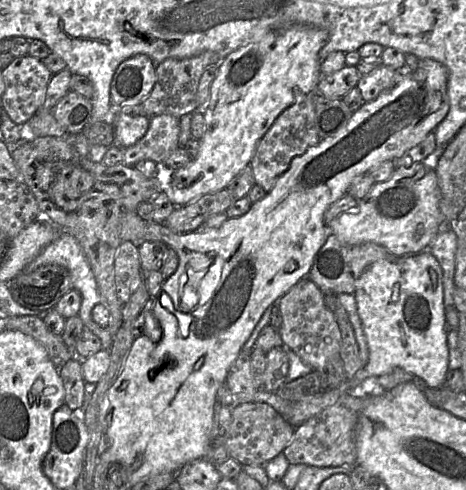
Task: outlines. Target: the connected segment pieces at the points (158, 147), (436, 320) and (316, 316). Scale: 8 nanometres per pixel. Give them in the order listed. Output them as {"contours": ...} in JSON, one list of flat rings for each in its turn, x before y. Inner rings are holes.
{"contours":[[[169,114,149,118,145,135,135,144,123,149,122,163,134,166,141,160,163,164,168,155,178,146,179,118]],[[425,250,416,254,379,260,360,276,353,295,369,349,368,361,352,378,347,378,336,387,318,395,293,401,289,415,284,417,293,427,298,427,323,409,331,406,343,394,349,394,366,378,378,377,395,367,400,367,414,377,420,378,429,387,444,387,449,370,449,348,446,309,443,302,443,271,436,257,430,251]],[[308,277,300,280,277,302,282,317,278,329,283,346,294,351,316,370,324,370,332,357,339,356,341,332,334,313,327,307,323,291]]]}

